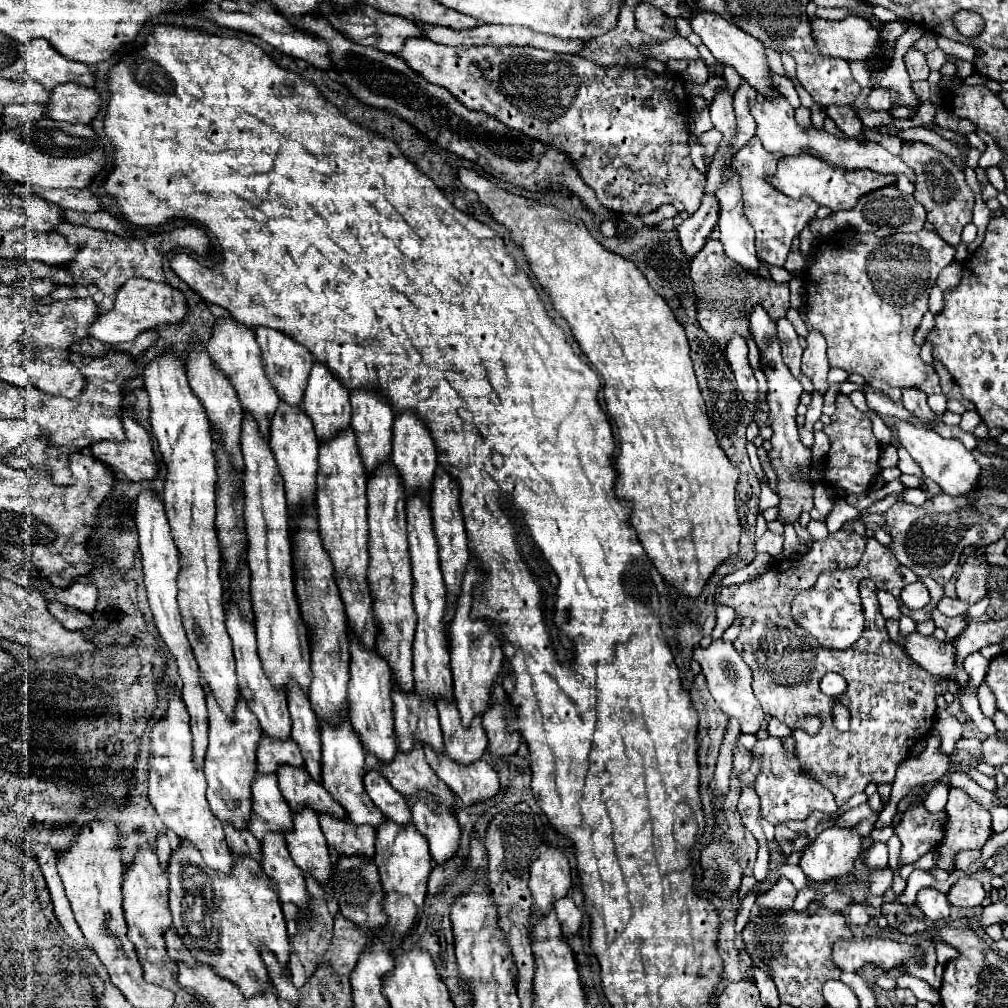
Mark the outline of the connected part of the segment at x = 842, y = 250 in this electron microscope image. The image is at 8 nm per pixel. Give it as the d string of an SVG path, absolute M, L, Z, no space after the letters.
M927 229L917 233L895 233L889 239L877 239L872 233L843 230L841 240L834 239L830 237L817 247L811 258L813 265L809 269L811 283L807 285L807 321L813 329L823 333L827 341L829 365L847 373L859 373L879 391L887 391L889 387L915 387L927 395L941 393L939 375L931 365L921 361L919 345L913 341L913 335L923 315L929 311L929 291L939 271L953 261L955 249L935 231Z

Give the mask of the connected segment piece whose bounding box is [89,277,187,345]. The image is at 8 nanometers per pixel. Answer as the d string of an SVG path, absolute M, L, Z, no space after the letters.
M133 277L117 291L113 311L101 313L89 333L97 341L115 345L115 343L123 343L123 341L133 341L139 337L139 333L143 333L147 329L155 329L159 325L183 323L185 313L187 313L187 301L179 289L173 289L167 283L155 283L155 281Z

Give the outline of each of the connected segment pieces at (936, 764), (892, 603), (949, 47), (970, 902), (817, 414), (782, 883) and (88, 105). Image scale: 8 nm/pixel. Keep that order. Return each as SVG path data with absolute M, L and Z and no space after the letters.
M931 730L926 735L931 738L925 738L927 747L921 755L913 757L909 755L905 763L897 767L897 777L893 781L893 791L891 791L889 805L879 815L879 821L875 827L885 827L891 825L894 816L897 813L899 801L915 787L927 785L927 783L937 783L941 777L947 775L947 771L953 769L951 757L939 755L938 746L941 736L937 730Z
M879 589L877 591L877 597L879 597L879 603L881 603L881 613L887 621L899 621L899 605L897 605L897 599L893 599L891 593Z
M937 36L936 42L937 46L948 56L954 56L965 61L973 61L975 58L975 49L973 47L967 47L967 45L947 39L944 36Z
M961 879L947 891L947 901L955 907L977 907L987 897L981 881Z
M815 393L815 395L812 395L811 403L809 403L809 409L807 409L807 423L805 423L805 427L807 429L813 429L813 423L815 421L820 420L820 417L822 416L823 408L823 397L819 395L819 393Z
M779 877L775 885L763 893L757 895L757 905L759 907L773 907L773 909L789 909L795 901L797 889L787 877Z
M77 83L57 85L51 91L51 103L47 105L49 117L67 123L91 123L101 107L101 97L93 87Z

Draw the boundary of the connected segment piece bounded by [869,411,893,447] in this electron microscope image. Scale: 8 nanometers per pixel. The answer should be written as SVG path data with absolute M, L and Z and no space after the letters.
M869 411L869 419L873 421L873 433L875 433L879 445L881 445L881 447L889 445L889 443L891 443L891 437L893 437L891 429L889 429L889 427L883 423L883 419L881 419L877 413L873 413L873 411Z

